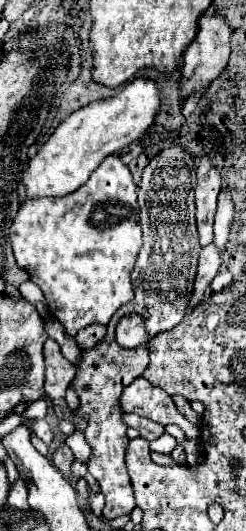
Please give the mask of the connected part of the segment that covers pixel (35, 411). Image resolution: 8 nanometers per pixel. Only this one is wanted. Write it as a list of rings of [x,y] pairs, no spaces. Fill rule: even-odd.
[[[45,397],[31,403],[26,411],[22,414],[23,417],[31,419],[43,419],[47,413],[47,402]]]

